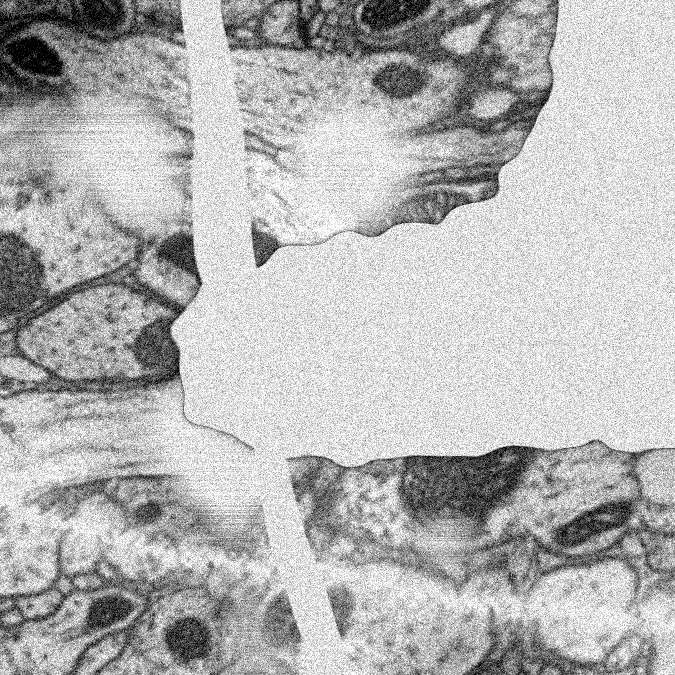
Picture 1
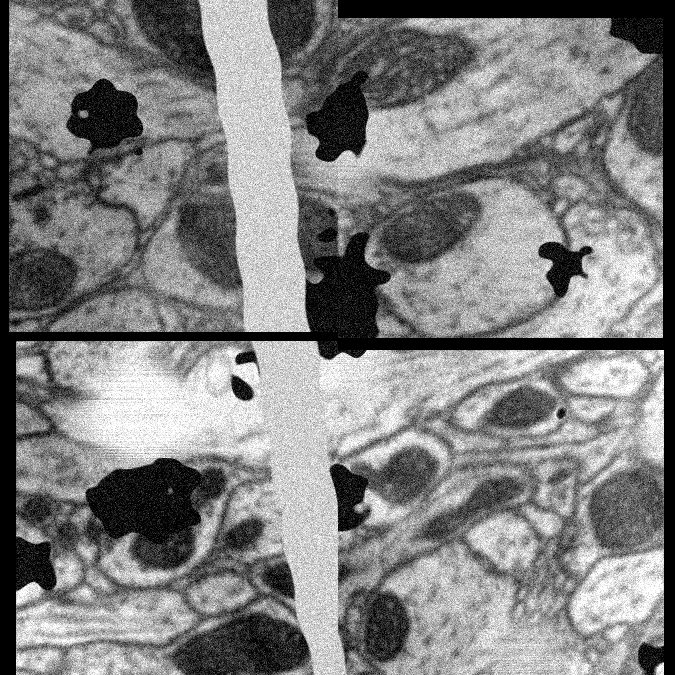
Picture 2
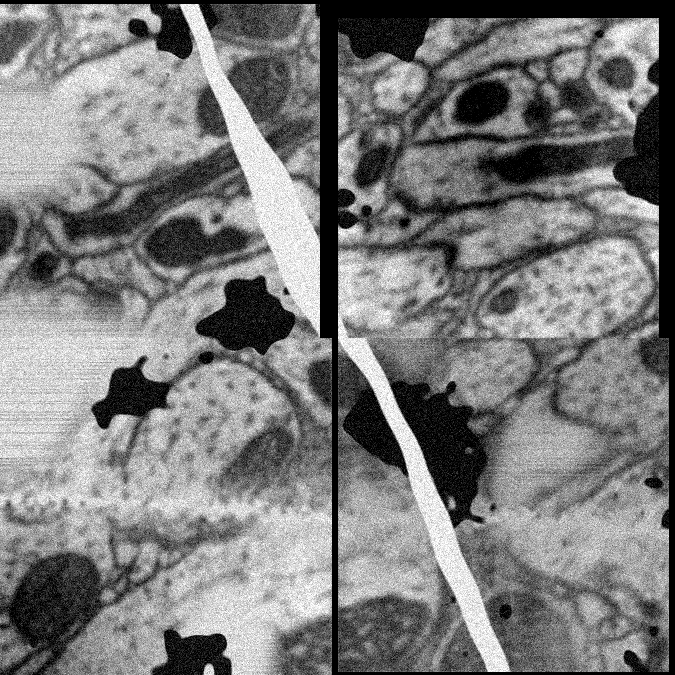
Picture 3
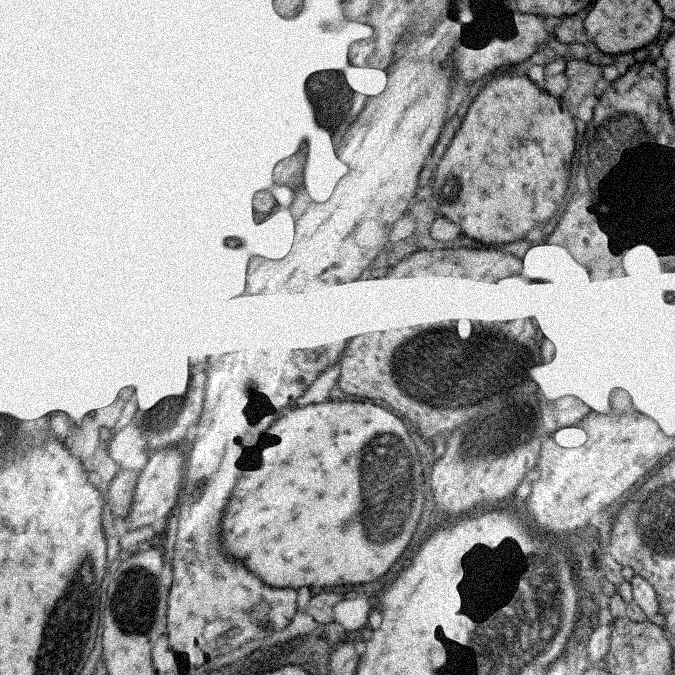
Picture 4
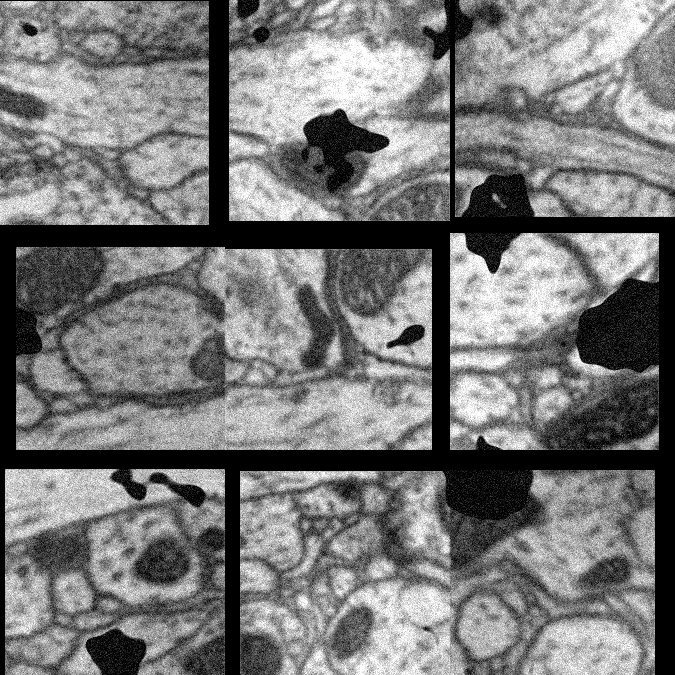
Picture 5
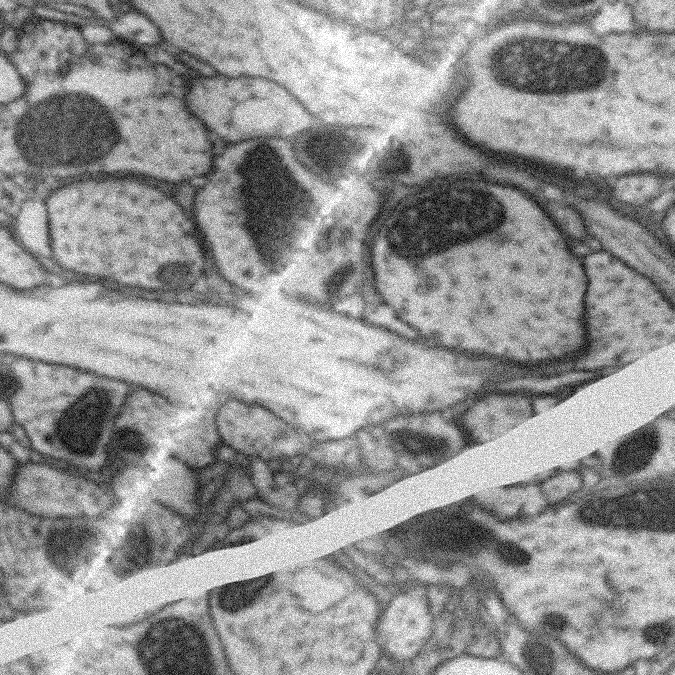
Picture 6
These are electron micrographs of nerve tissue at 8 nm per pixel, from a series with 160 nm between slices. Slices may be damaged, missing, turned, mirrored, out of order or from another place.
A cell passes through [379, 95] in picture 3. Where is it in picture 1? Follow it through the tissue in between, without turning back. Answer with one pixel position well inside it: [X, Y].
[40, 656]

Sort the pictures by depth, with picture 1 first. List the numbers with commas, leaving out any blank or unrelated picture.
1, 5, 6, 4, 2, 3

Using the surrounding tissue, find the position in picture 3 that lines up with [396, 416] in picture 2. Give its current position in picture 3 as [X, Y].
[196, 281]

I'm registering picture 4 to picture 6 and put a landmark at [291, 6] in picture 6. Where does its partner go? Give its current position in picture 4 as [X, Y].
[660, 457]

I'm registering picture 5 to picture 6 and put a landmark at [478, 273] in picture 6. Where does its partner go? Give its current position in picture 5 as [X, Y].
[419, 294]

